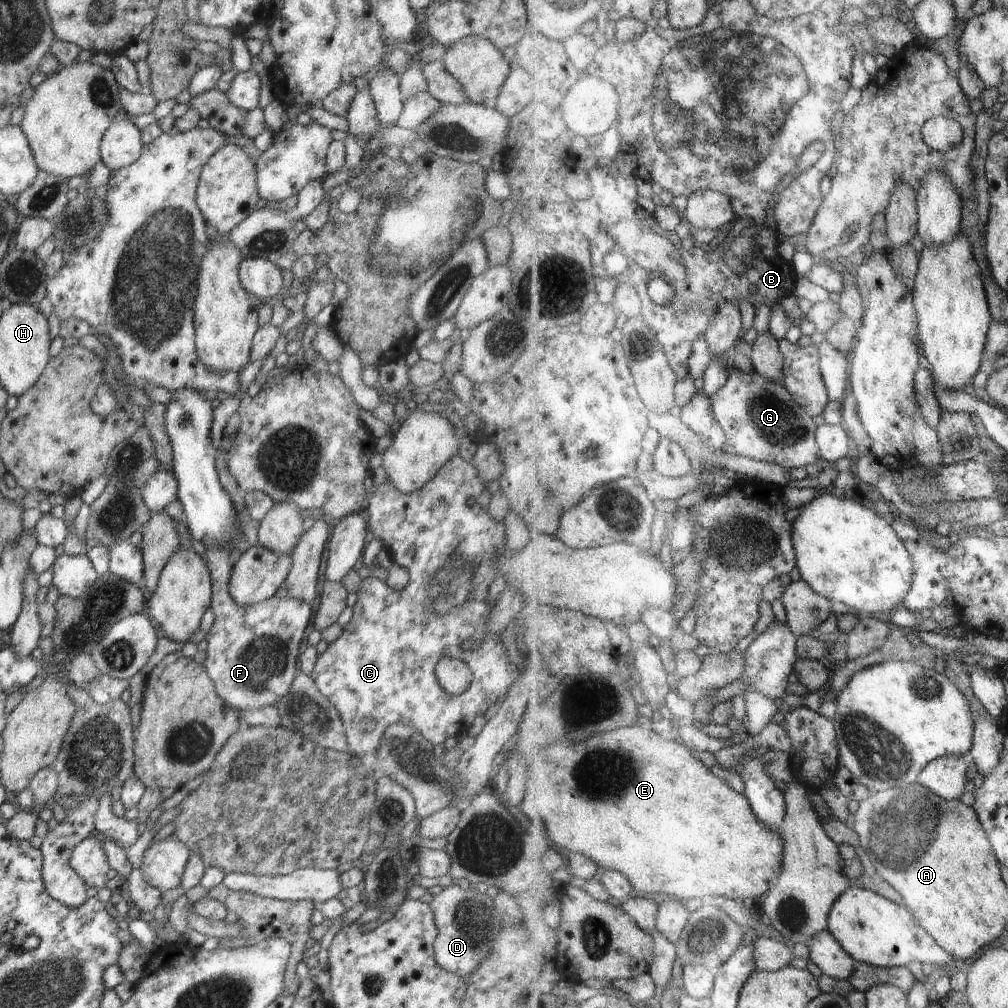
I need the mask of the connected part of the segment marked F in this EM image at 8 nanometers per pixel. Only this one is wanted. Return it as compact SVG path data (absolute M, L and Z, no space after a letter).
M228 538L230 544L226 546L206 546L207 567L211 574L212 598L210 610L214 615L214 622L210 632L206 632L204 638L208 645L206 646L205 667L208 676L215 684L216 692L224 702L232 708L242 710L258 710L266 706L275 705L276 702L289 693L291 684L298 674L296 662L298 662L298 650L300 642L304 638L304 630L310 622L312 616L312 607L296 598L272 597L264 602L250 604L250 606L238 606L228 592L228 582L232 576L232 568L236 558L238 558L236 548L236 538Z

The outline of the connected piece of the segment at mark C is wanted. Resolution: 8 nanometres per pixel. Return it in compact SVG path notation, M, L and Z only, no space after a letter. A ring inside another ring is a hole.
M460 455L450 458L448 462L438 471L438 474L429 480L428 483L420 487L420 490L414 490L410 493L402 493L387 480L384 484L374 487L369 493L368 499L366 500L364 514L367 518L368 524L370 524L370 530L374 533L374 536L378 540L382 540L384 546L389 550L392 555L393 560L403 566L409 572L410 582L406 588L400 590L394 590L390 588L386 581L377 579L376 577L366 577L361 580L360 589L357 591L357 601L353 606L353 615L344 628L342 628L342 634L332 643L328 644L328 648L322 654L318 655L316 658L316 664L311 671L310 676L314 680L315 685L318 687L320 694L324 695L324 698L328 699L328 702L332 703L332 706L336 708L336 712L340 714L342 719L342 726L344 726L344 734L346 734L346 740L348 741L348 746L350 746L351 753L354 755L361 752L371 753L376 755L378 752L378 746L384 738L384 734L390 729L393 724L408 724L412 726L412 730L418 734L422 734L428 742L433 745L442 745L448 738L452 736L461 736L468 731L474 718L484 714L490 706L496 702L499 702L508 692L510 686L516 682L518 674L520 672L519 663L515 659L515 654L513 652L513 642L512 640L502 639L501 636L491 636L486 630L488 630L488 619L490 618L490 611L493 609L491 606L486 606L484 602L476 602L471 600L478 594L476 590L476 585L480 580L481 574L490 571L490 574L494 574L497 570L498 564L496 564L497 559L507 551L508 546L515 541L516 533L514 527L510 523L510 520L494 520L490 513L488 512L488 505L490 504L491 494L488 491L487 485L482 483L480 476L472 463L462 460ZM469 500L474 500L474 504L470 504ZM491 636L491 640L488 644L482 646L474 646L470 650L462 649L462 643L468 639L473 642L486 643L486 639ZM448 656L450 658L456 658L462 660L464 664L468 665L468 668L473 673L472 684L470 688L463 692L461 695L451 695L448 694L438 684L436 680L436 674L434 674L434 668L438 664L440 658ZM362 720L374 720L374 730L372 732L366 732L360 724Z

